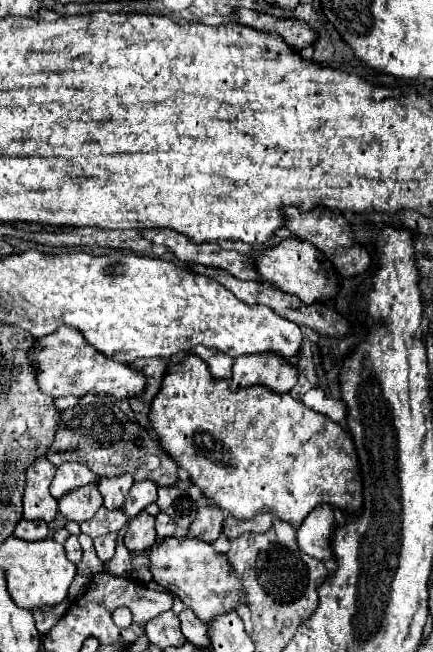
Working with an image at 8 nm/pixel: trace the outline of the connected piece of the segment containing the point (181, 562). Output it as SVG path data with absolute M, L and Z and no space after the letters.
M167 538L157 540L153 548L143 552L149 558L149 570L153 580L163 586L167 592L177 596L187 608L191 608L199 620L209 622L215 614L235 608L243 596L241 584L233 574L233 568L227 564L227 558L213 550L211 544L197 538Z

